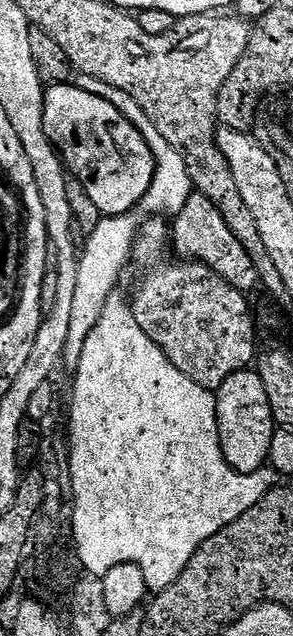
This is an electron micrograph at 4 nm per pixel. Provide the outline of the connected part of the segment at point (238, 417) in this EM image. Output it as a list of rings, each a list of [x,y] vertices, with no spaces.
[[[249,368],[228,375],[216,391],[214,402],[218,416],[218,438],[226,462],[241,473],[254,473],[263,468],[268,462],[268,447],[272,444],[276,426],[258,372]]]

